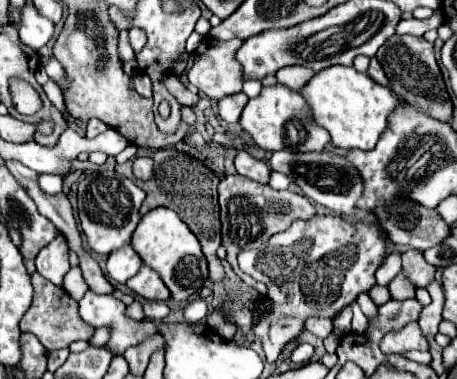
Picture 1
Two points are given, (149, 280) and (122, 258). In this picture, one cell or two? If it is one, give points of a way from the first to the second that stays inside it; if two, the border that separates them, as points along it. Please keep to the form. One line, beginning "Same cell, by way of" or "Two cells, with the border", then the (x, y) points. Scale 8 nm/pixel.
Two cells, with the border (126, 283), (131, 277), (133, 277), (133, 275), (136, 275), (139, 272), (139, 269), (141, 269), (141, 267), (144, 264)

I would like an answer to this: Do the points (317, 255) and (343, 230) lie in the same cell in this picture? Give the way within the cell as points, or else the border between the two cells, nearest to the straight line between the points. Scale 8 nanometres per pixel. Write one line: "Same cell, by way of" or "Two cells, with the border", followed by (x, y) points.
Same cell, by way of (328, 240)

